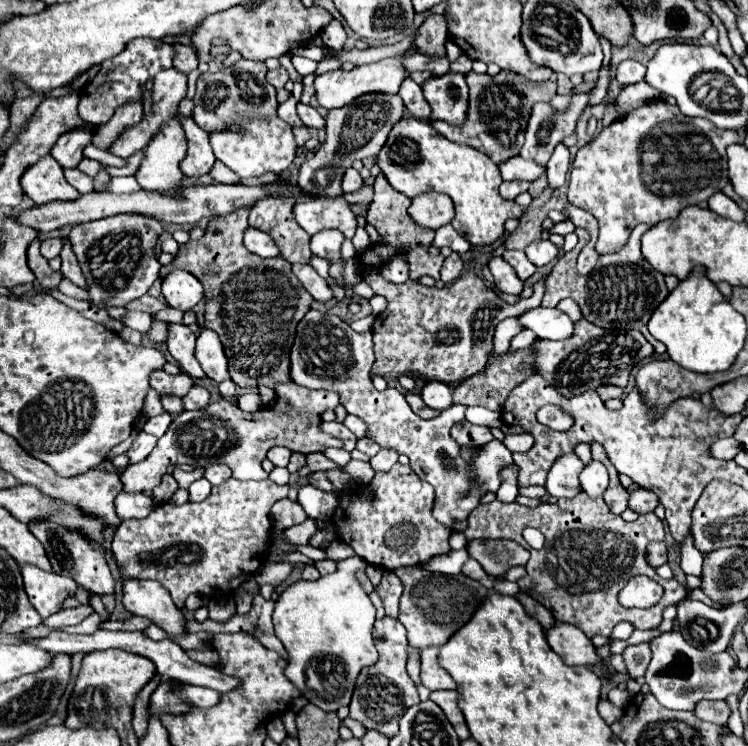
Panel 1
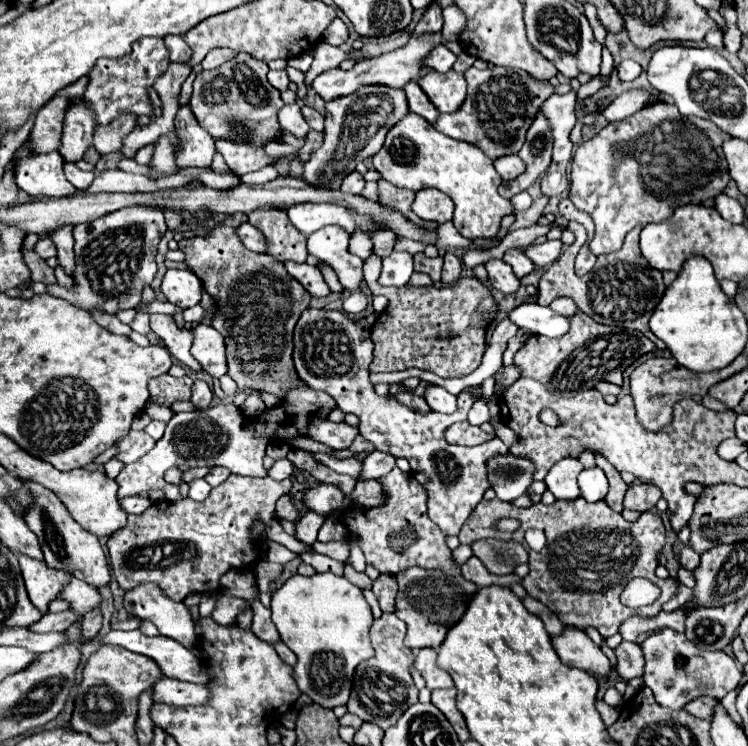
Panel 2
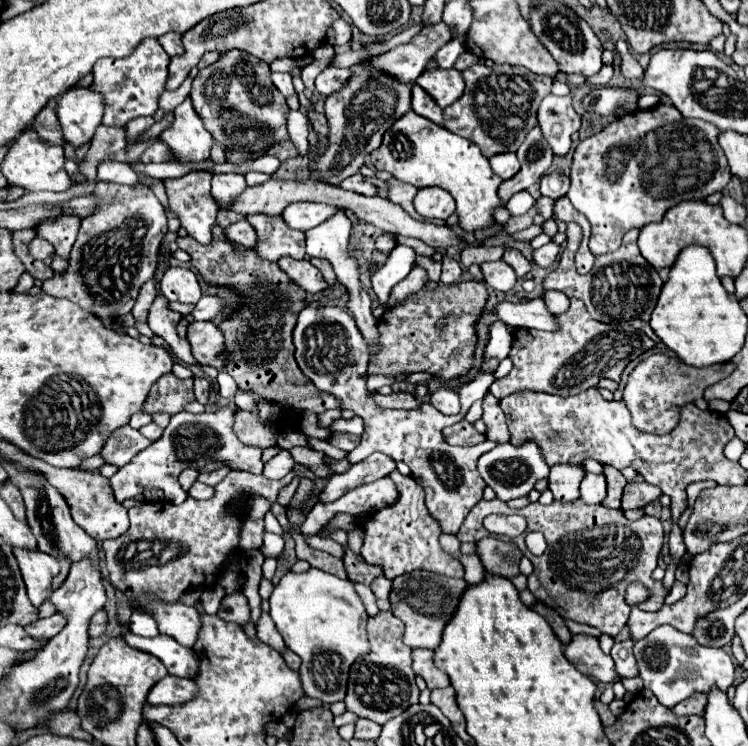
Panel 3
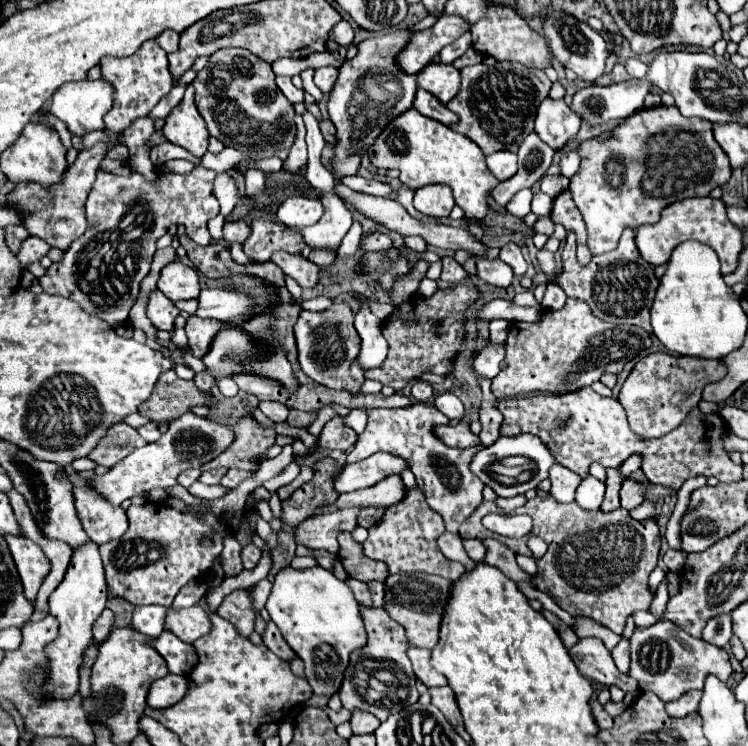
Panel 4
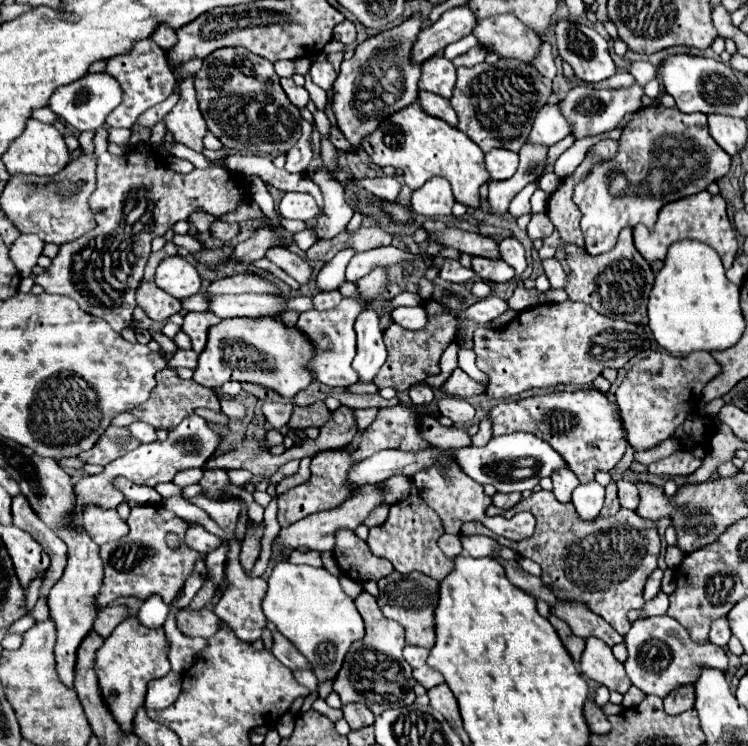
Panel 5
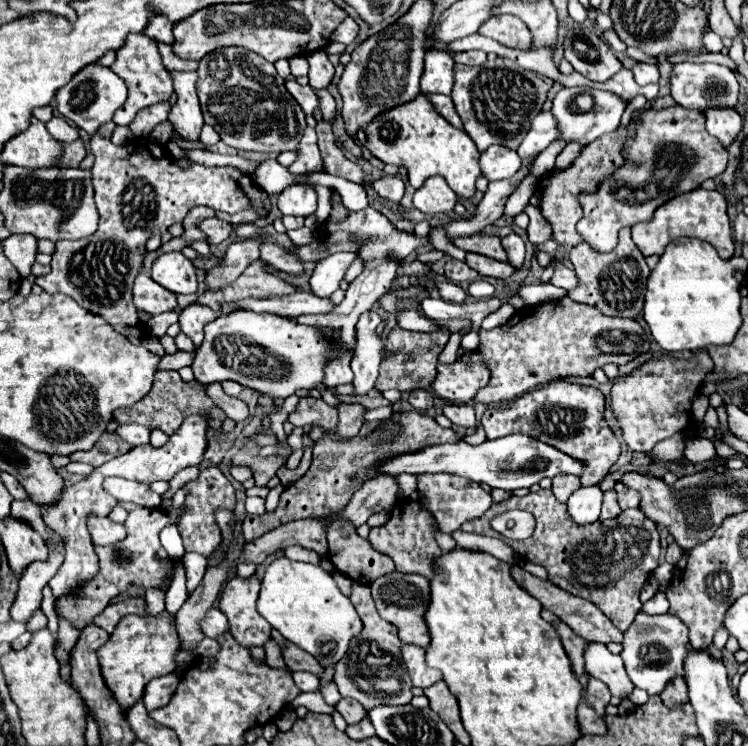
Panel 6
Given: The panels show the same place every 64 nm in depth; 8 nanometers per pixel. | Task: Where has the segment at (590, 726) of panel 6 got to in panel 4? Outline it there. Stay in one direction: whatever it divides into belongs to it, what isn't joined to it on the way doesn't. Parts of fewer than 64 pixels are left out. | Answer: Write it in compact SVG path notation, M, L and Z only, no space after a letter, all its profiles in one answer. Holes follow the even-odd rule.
M596 698L590 700L590 706L592 706L592 712L594 712L594 718L596 718L596 724L600 726L600 730L604 728L612 728L612 718L608 716L608 712L598 704Z

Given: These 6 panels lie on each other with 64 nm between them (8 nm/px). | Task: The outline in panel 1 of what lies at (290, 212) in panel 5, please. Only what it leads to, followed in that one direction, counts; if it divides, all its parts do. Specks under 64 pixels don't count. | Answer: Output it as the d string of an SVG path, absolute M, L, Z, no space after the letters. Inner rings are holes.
M344 196L332 198L332 200L308 200L304 204L298 204L294 208L296 222L300 228L304 228L310 236L326 230L326 228L338 228L345 236L345 241L341 247L342 258L352 258L356 254L352 236L356 234L356 216L350 210L350 204Z

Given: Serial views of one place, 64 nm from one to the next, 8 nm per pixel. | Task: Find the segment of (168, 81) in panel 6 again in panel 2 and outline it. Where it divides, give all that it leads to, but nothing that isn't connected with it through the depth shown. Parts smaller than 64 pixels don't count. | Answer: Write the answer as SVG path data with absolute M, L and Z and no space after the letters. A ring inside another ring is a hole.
M156 38L136 40L128 56L100 58L96 62L96 66L90 72L90 82L82 98L92 108L92 114L96 116L98 124L108 124L120 112L132 112L136 116L150 114L152 106L148 98L148 86L152 86L154 80L160 74L164 74L168 66L170 66L170 56L164 40L156 40Z

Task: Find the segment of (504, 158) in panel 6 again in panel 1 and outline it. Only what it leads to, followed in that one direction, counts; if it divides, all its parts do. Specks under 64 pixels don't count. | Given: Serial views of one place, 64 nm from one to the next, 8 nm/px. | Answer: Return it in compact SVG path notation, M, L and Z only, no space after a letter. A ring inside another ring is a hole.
M516 156L516 158L502 162L500 172L502 172L502 178L508 182L514 182L514 180L534 182L546 172L546 168L542 164L536 164L534 160L524 160L524 158Z

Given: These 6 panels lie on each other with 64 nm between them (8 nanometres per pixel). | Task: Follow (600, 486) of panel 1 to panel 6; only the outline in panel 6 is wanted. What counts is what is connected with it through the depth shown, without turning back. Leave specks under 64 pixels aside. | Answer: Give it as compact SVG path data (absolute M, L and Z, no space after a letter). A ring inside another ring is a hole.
M598 486L578 488L568 500L568 512L578 524L592 524L600 516L602 490Z

